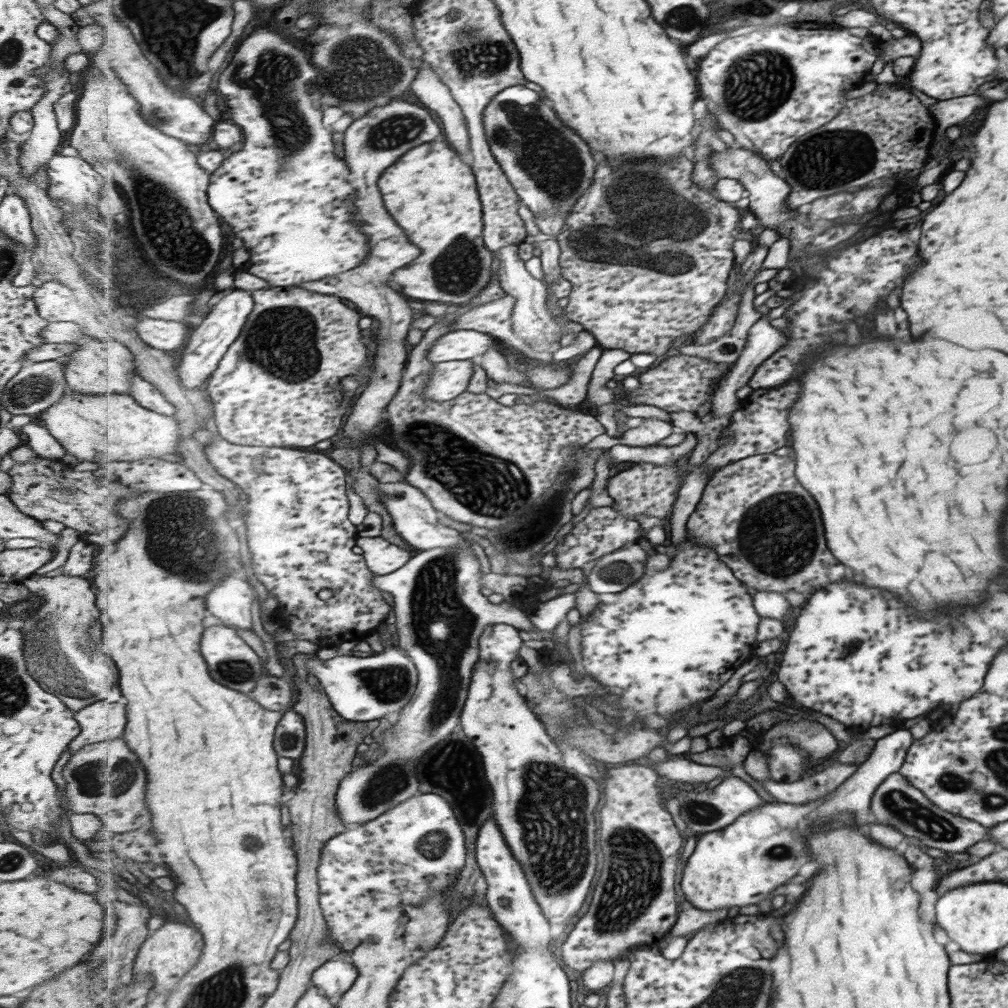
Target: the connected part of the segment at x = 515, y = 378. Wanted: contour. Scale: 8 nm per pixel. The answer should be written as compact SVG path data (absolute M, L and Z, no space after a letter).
M490 348L477 361L486 370L491 381L529 386L530 380L528 379L527 372L523 374L521 370L509 366L507 358L501 352L495 350L495 348Z

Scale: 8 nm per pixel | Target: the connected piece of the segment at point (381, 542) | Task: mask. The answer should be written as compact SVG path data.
M358 537L357 545L363 550L368 568L377 576L400 570L417 554L415 548L399 548L382 537Z

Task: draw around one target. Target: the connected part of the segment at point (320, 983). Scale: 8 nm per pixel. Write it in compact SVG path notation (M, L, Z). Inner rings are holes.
M329 960L314 972L312 985L318 986L325 995L335 1000L342 997L355 984L358 976L358 968L352 962Z

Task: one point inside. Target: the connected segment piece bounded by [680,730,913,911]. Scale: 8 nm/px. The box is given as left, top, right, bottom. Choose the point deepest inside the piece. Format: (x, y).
(737, 866)

